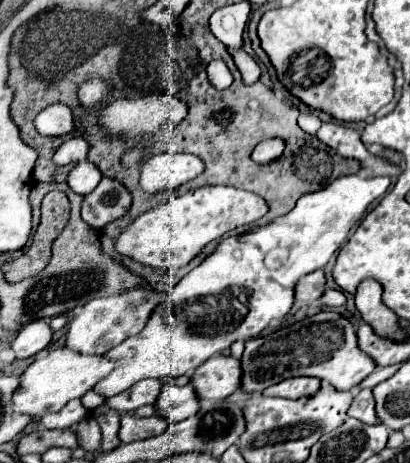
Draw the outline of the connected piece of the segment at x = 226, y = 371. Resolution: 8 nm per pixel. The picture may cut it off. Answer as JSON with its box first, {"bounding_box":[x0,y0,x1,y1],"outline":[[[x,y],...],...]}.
{"bounding_box":[190,355,240,399],"outline":[[[214,355],[194,371],[190,385],[198,399],[226,399],[230,393],[240,389],[240,373],[238,359]]]}

